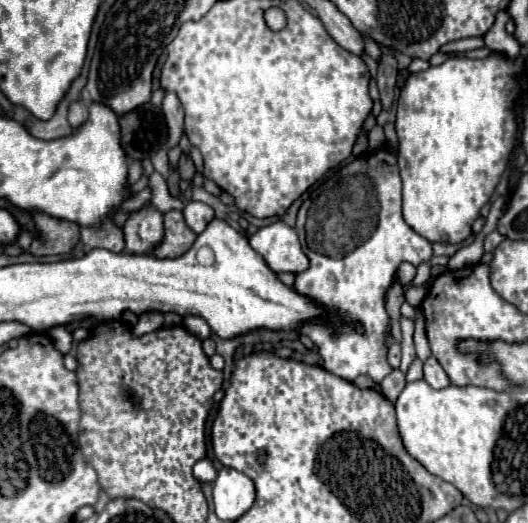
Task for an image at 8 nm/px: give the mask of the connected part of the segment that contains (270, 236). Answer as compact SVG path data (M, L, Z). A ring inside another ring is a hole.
M275 221L257 229L257 233L249 237L249 245L275 273L301 273L309 267L309 259L301 251L295 229L283 221Z

